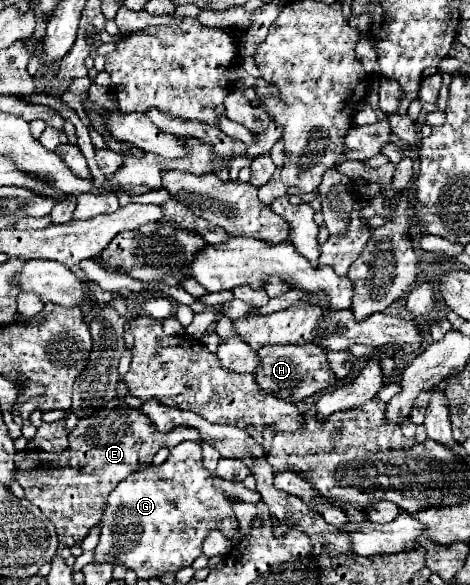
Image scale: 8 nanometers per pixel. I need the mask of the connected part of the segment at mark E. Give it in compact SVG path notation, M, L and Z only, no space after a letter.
M110 400L102 408L94 410L92 416L80 418L76 430L68 436L68 440L70 446L62 454L42 452L42 450L16 452L16 482L24 488L26 492L24 498L42 510L42 514L56 526L58 540L66 546L74 546L76 542L80 542L88 534L88 530L100 522L100 512L104 510L104 500L108 498L108 494L126 476L140 470L140 466L150 464L152 456L162 446L174 448L184 440L200 442L200 446L204 446L204 442L200 440L200 436L196 436L196 432L192 432L192 428L176 428L176 432L166 432L166 434L158 432L156 426L148 420L148 416L144 416L140 410L130 408L128 404L120 404L120 400Z

